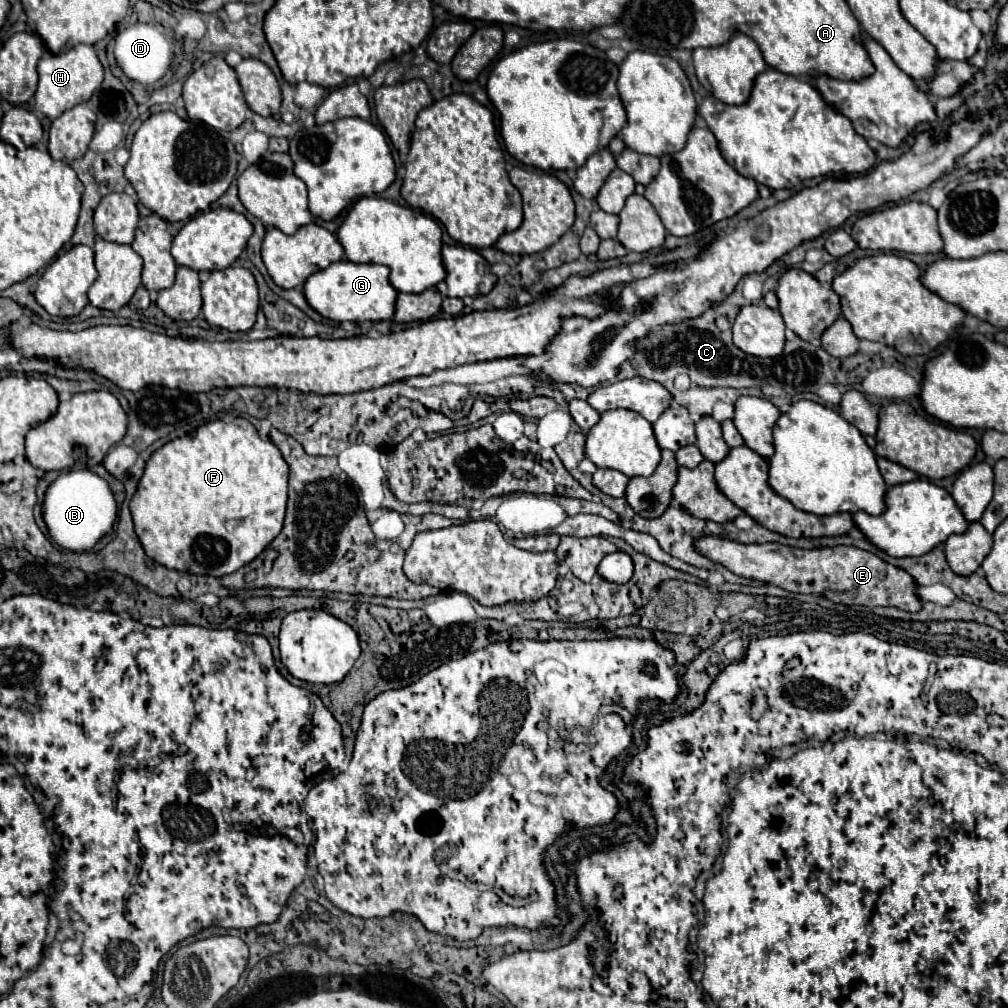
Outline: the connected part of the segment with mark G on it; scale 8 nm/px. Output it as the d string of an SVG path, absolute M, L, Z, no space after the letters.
M339 260L311 274L303 284L309 306L333 322L379 322L393 318L397 290L389 284L389 268L381 264L353 264Z

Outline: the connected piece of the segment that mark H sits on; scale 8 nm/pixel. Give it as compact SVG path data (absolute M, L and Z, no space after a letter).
M79 44L63 54L45 54L37 64L39 74L39 86L35 92L35 108L49 116L51 120L69 110L71 106L77 106L79 102L87 102L91 94L101 86L103 82L103 66L93 50L93 46Z

